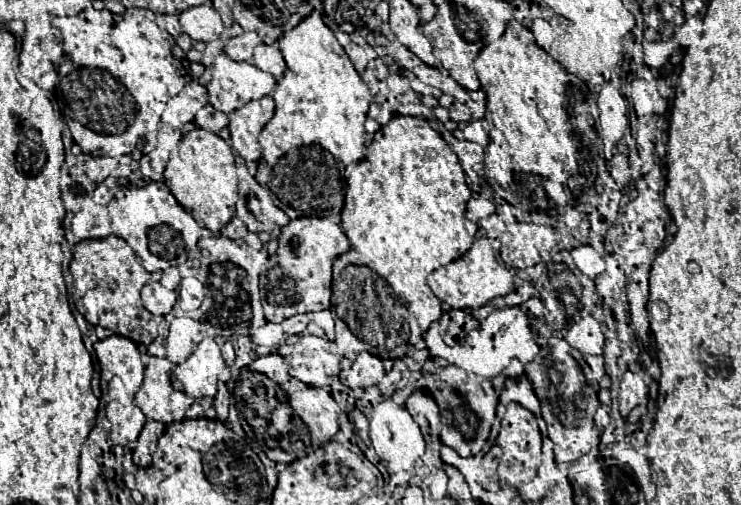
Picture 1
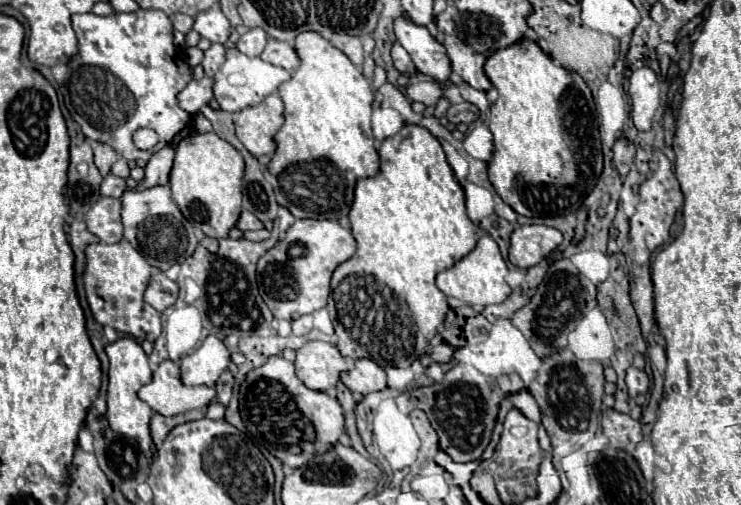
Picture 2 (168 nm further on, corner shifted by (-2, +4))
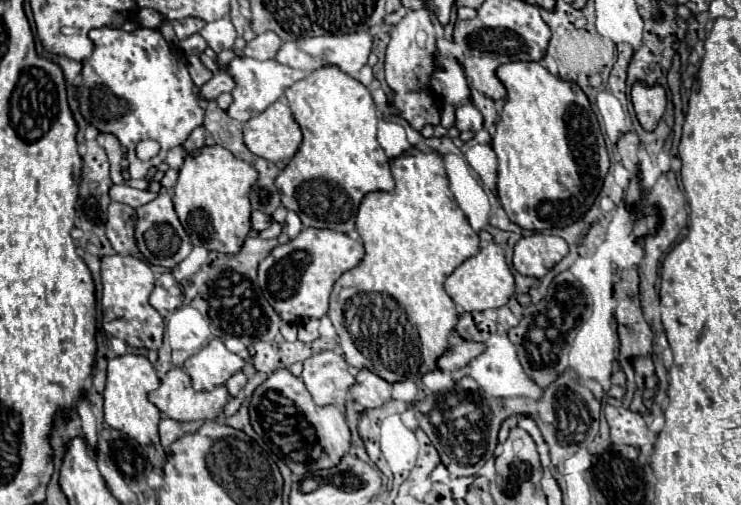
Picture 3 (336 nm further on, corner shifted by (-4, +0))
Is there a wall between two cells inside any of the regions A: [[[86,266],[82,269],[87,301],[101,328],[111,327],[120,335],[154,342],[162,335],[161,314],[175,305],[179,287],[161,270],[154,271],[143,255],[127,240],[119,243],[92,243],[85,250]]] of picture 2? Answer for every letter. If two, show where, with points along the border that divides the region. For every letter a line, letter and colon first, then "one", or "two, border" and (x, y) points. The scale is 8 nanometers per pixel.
A: two, border (153, 270), (144, 291), (143, 299), (160, 314)

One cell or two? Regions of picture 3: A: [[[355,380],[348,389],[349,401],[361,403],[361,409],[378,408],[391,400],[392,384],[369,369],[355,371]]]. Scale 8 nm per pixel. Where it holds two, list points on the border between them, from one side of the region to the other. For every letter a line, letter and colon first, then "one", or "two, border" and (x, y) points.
A: one

